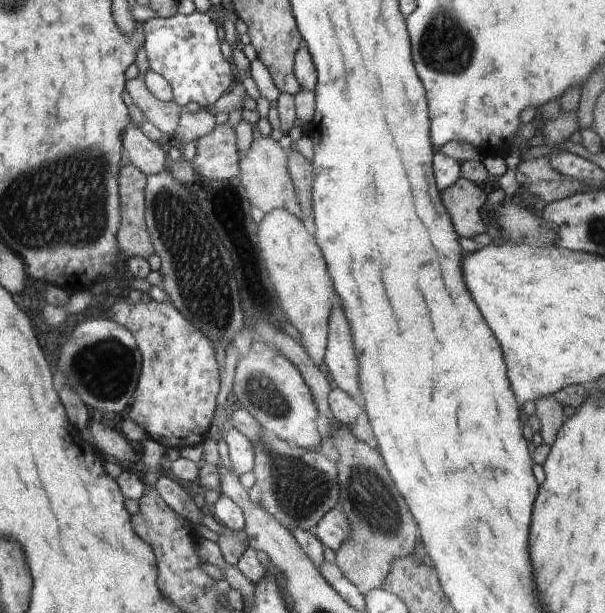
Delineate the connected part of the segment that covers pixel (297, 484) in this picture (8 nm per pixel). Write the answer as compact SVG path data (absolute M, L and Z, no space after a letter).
M267 431L256 445L252 444L252 449L255 453L253 472L262 491L259 506L289 532L289 528L301 528L305 532L316 528L319 520L339 502L337 469L325 456L298 448Z

